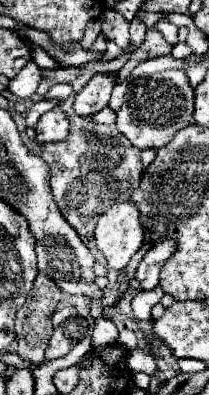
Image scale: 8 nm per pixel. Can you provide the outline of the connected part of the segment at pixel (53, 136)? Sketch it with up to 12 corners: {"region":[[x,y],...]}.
{"region":[[55,107],[35,125],[37,141],[61,141],[69,121]]}

